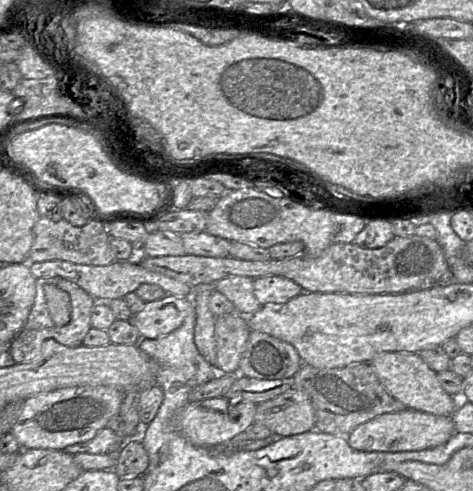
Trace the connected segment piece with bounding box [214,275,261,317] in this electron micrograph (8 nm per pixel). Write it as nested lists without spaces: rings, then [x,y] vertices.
[[[234,275],[220,279],[214,287],[233,303],[236,312],[249,317],[261,307],[254,295],[253,282],[250,277]]]

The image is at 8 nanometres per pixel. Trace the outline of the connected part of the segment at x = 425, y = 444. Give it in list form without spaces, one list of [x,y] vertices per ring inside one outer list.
[[[405,409],[384,413],[360,424],[346,436],[349,446],[361,452],[418,451],[446,443],[455,433],[451,416],[439,416],[423,411]]]

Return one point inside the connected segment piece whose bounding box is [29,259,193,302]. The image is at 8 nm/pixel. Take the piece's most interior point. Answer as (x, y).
(105, 283)

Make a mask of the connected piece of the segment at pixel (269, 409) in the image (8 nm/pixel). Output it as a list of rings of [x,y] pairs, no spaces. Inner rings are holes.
[[[290,389],[257,405],[254,424],[270,429],[272,435],[288,437],[315,427],[315,413],[307,394]]]

